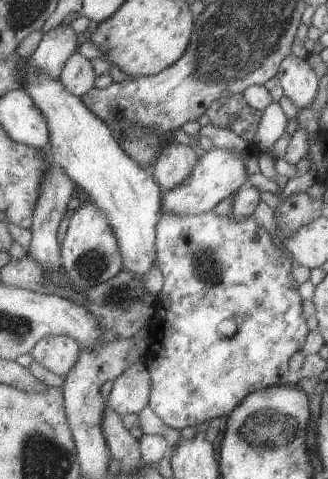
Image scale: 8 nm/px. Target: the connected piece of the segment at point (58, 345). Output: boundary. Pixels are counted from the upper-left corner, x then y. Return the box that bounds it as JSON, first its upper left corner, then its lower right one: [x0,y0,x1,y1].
[30,336,80,377]

